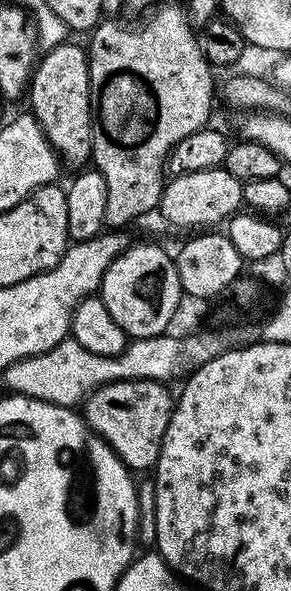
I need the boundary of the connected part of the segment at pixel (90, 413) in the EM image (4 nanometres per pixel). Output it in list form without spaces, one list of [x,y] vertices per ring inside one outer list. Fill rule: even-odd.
[[[157,380],[109,381],[96,388],[81,404],[83,419],[132,473],[150,473],[161,454],[161,442],[173,407],[173,392],[171,396],[167,388],[170,387],[166,383]]]

